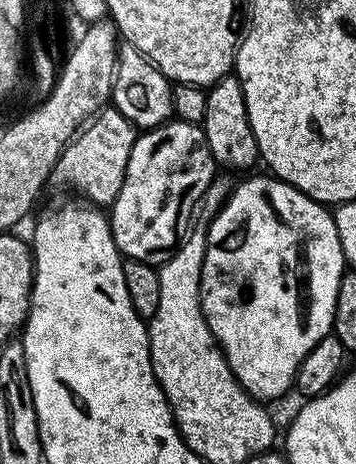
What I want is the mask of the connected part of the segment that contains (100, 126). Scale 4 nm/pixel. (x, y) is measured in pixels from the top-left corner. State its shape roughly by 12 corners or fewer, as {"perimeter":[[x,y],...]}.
{"perimeter":[[101,109],[62,151],[52,180],[94,206],[123,187],[138,130]]}

